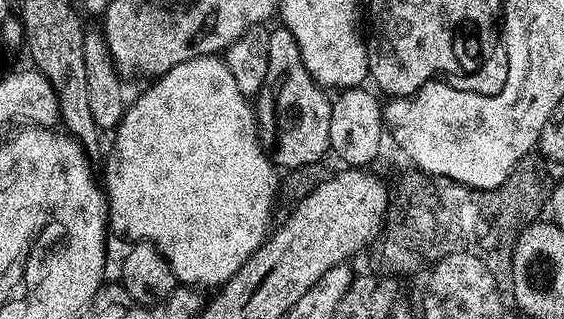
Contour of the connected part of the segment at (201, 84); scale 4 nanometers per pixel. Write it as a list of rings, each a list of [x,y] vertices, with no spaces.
[[[219,55],[199,56],[182,62],[149,84],[152,85],[133,104],[131,101],[125,107],[120,124],[114,129],[116,141],[112,144],[112,153],[108,156],[104,176],[102,172],[102,186],[108,198],[110,228],[115,235],[117,232],[118,235],[125,236],[128,242],[153,244],[166,258],[170,270],[181,285],[216,290],[224,285],[269,238],[270,229],[273,227],[271,226],[272,207],[275,206],[276,200],[278,201],[281,177],[278,175],[276,165],[260,145],[260,129],[256,127],[256,113],[249,97],[244,96],[242,90],[238,90],[238,82],[234,82],[234,74],[230,74],[230,70]]]

